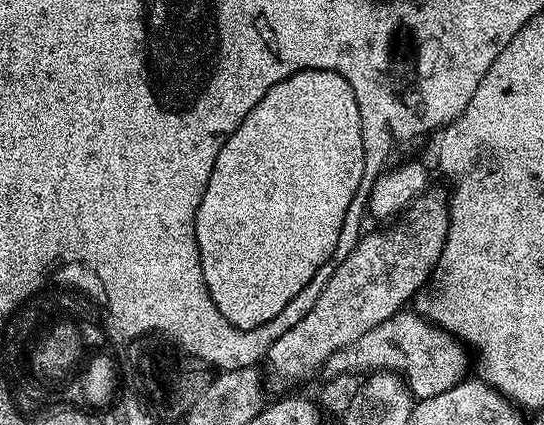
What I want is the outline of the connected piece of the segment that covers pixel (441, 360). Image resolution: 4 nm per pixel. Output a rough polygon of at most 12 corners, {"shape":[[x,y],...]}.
{"shape":[[401,311],[328,360],[328,377],[391,371],[416,401],[465,380],[470,353]]}

